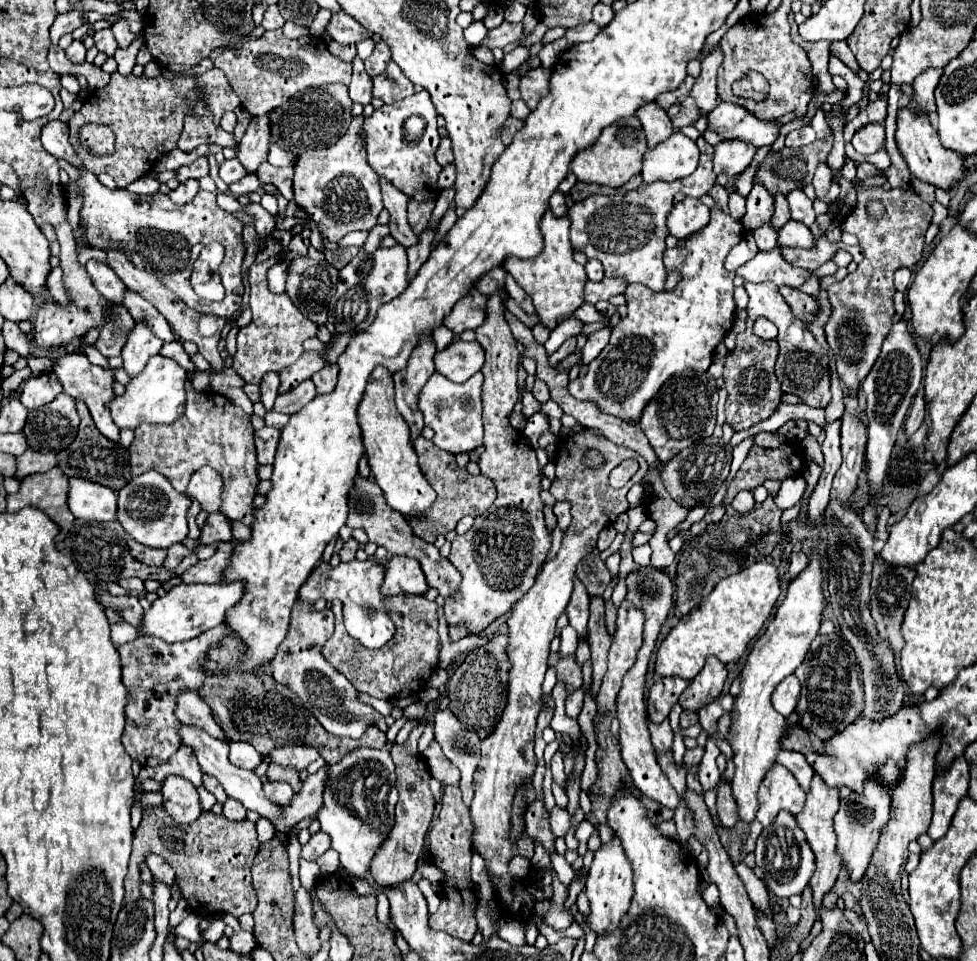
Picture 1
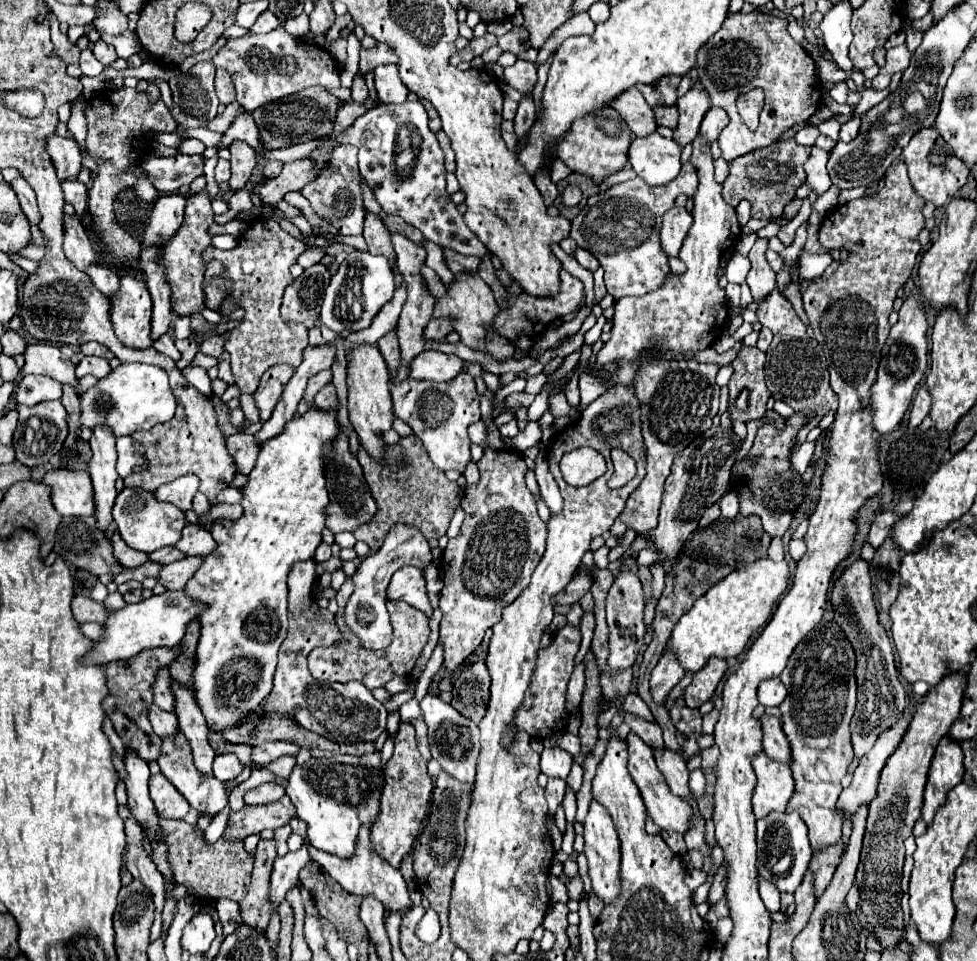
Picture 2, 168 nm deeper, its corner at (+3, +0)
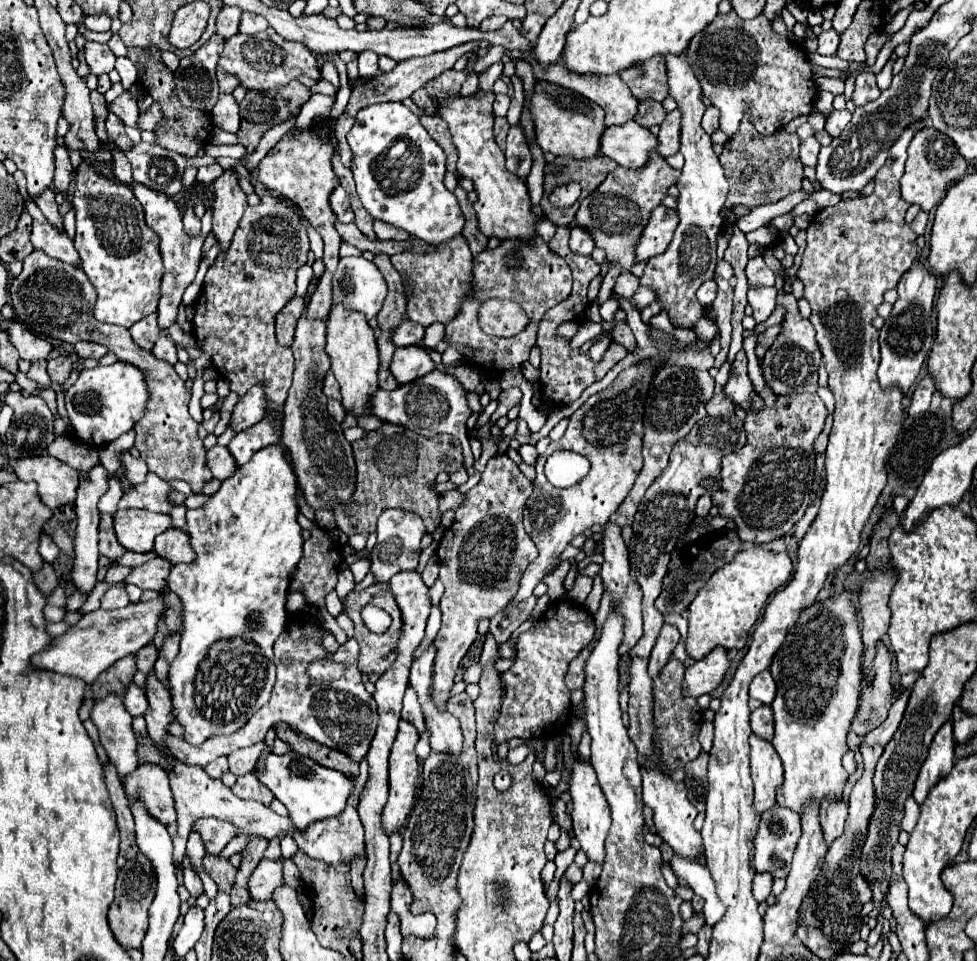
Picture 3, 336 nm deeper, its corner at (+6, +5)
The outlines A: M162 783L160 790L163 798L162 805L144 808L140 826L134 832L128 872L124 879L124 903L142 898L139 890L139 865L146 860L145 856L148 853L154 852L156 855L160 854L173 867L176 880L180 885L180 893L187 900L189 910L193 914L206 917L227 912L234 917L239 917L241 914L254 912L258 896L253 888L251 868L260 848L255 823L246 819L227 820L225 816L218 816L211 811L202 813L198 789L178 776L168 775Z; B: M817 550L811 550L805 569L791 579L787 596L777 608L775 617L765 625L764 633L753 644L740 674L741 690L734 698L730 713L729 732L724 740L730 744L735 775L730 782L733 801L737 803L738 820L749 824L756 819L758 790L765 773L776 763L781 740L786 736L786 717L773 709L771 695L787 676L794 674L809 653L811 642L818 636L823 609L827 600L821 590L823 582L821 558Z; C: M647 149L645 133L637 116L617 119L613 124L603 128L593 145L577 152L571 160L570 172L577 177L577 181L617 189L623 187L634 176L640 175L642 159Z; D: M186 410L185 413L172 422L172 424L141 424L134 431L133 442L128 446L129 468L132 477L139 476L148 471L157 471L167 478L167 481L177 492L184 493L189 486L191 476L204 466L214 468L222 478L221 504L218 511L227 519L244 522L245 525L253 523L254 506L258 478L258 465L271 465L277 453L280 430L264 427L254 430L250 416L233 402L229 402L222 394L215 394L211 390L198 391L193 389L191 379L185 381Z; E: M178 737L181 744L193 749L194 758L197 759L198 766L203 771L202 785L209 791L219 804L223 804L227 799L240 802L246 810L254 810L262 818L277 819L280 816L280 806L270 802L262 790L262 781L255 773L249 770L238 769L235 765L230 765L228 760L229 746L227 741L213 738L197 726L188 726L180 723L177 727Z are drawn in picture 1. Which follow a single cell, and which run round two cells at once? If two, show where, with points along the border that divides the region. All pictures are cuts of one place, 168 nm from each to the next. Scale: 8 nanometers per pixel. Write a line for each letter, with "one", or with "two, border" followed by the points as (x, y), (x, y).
A: two, border (162, 805), (165, 811), (179, 823), (188, 823), (201, 812)
B: one
C: one
D: two, border (254, 430), (252, 437), (258, 464)
E: two, border (203, 773), (206, 772), (213, 776), (228, 798)

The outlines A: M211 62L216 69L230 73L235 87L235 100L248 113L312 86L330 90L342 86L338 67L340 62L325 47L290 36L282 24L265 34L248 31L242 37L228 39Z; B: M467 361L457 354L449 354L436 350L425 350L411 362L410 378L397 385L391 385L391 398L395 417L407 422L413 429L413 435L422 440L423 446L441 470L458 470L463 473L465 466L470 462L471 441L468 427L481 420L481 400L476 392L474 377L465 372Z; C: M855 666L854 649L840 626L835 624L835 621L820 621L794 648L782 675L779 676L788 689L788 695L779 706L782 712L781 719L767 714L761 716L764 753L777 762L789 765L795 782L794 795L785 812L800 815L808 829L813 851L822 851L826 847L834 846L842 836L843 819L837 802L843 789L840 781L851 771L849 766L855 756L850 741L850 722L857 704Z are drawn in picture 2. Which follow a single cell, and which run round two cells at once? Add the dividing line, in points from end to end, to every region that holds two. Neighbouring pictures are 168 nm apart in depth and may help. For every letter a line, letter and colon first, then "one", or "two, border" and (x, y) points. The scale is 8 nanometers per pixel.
A: one
B: two, border (464, 372), (458, 373), (448, 381), (409, 378)
C: two, border (781, 719), (781, 730), (785, 734), (790, 747), (789, 764)

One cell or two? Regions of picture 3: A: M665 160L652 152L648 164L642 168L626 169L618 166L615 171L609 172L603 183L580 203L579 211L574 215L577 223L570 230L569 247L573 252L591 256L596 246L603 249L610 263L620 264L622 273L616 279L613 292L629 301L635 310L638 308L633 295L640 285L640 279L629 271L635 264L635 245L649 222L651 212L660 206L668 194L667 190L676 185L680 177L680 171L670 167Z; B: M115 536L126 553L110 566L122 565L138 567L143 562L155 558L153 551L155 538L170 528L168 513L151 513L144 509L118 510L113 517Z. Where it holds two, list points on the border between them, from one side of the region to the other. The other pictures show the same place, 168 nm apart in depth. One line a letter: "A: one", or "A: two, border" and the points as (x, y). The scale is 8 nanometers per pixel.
A: two, border (576, 225), (578, 224), (587, 229), (595, 245)
B: two, border (126, 551), (139, 552), (152, 551)

